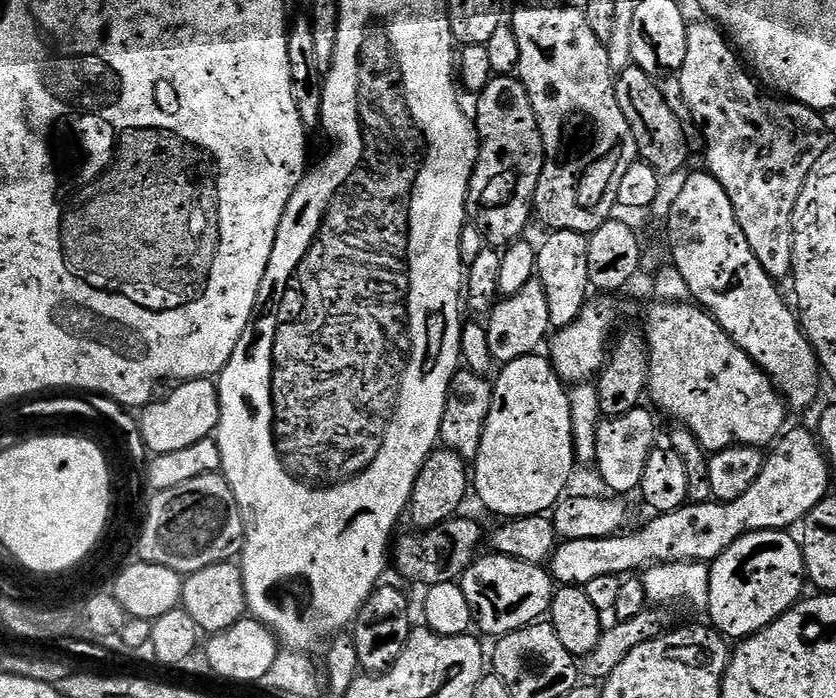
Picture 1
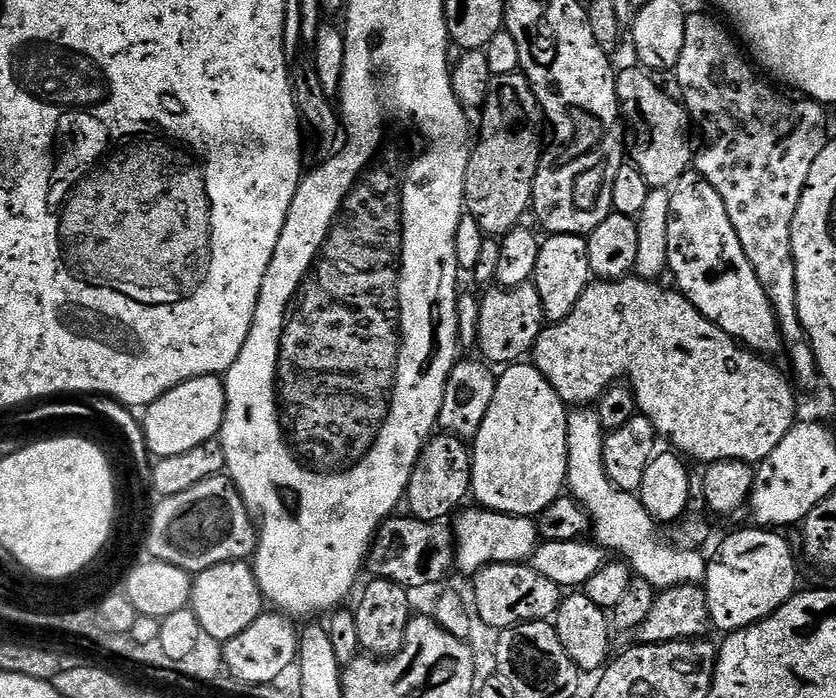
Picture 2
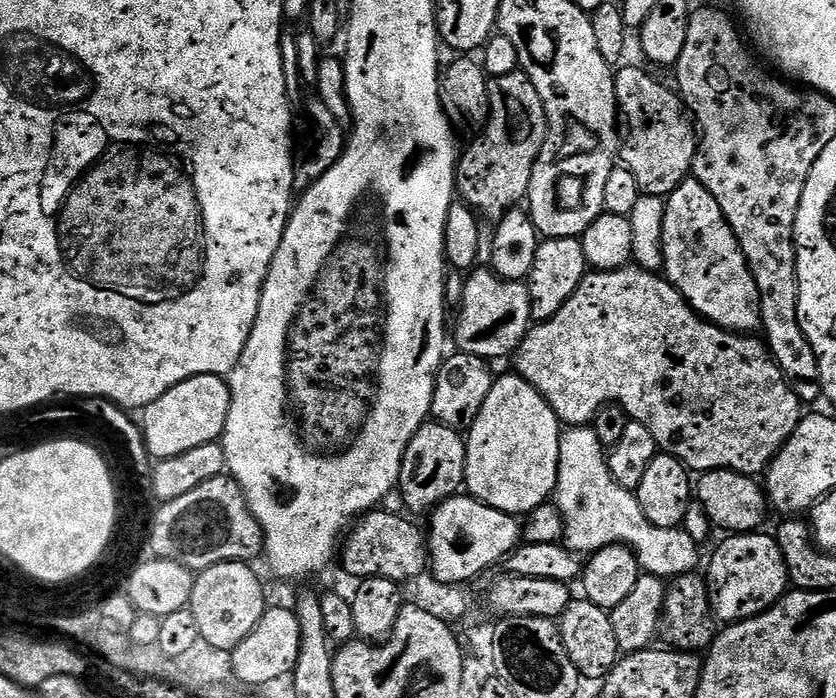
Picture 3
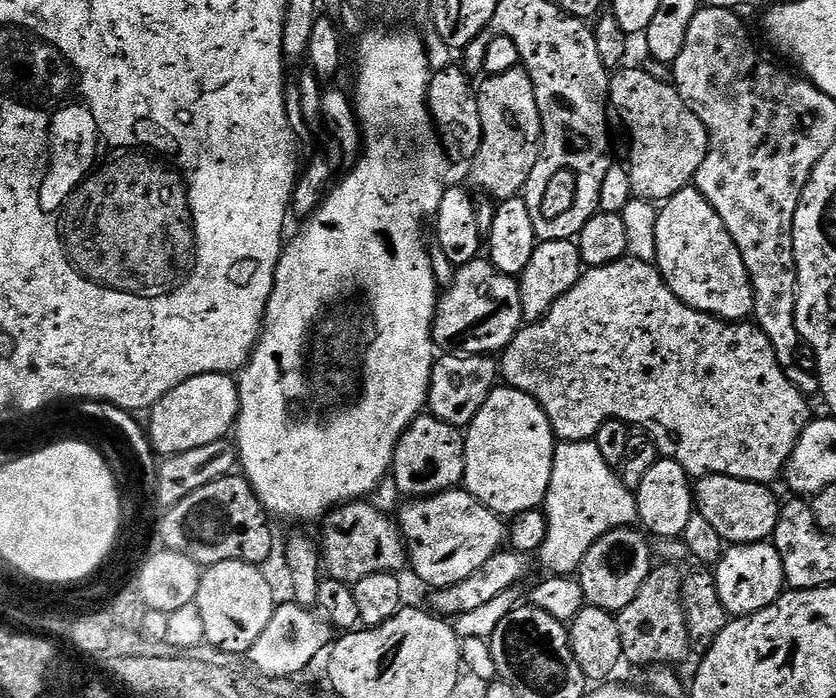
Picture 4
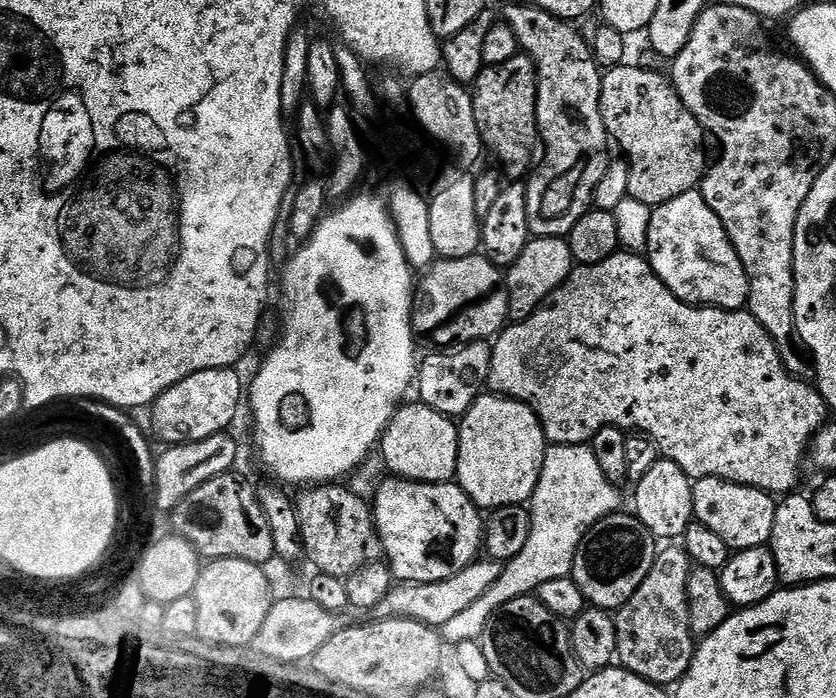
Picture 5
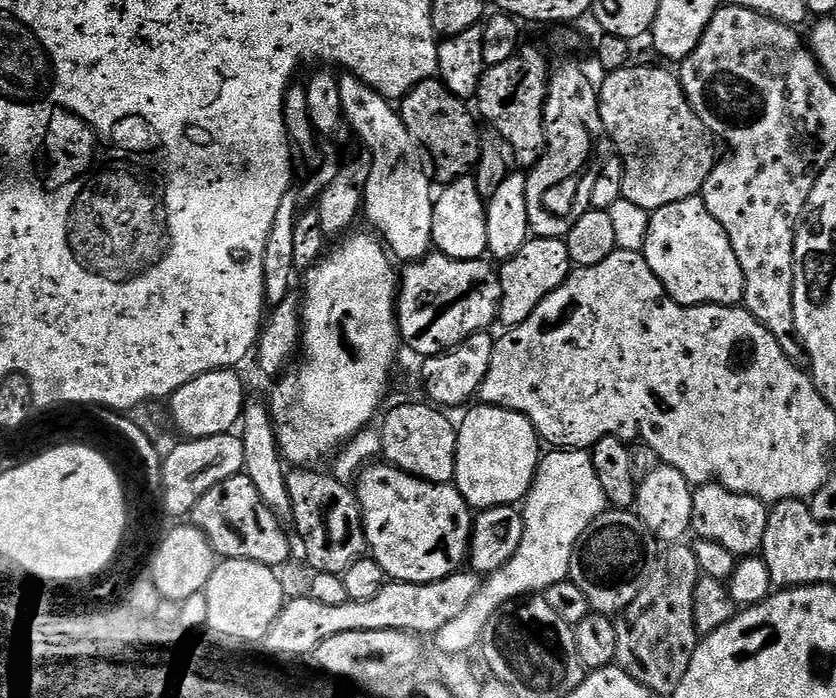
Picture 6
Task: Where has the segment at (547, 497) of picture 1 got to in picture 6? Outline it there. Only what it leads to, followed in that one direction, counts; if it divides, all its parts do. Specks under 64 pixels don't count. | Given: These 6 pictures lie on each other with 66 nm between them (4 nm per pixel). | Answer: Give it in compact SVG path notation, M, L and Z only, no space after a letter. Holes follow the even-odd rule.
M482 403L475 407L463 413L464 421L456 429L455 486L473 510L519 505L535 482L542 457L541 438L526 417L509 408Z

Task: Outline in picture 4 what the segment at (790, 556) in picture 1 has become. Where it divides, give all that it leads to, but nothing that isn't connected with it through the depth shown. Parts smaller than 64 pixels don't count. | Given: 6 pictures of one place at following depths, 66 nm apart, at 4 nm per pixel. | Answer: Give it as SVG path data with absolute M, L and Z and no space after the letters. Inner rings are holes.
M733 544L725 547L724 557L714 566L718 598L726 606L729 617L749 616L778 599L785 591L782 558L778 558L775 544Z

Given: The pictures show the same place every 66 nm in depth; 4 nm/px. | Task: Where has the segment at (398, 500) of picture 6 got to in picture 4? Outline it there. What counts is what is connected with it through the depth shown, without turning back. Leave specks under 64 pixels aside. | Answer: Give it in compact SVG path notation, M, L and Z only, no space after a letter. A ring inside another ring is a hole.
M453 490L451 492L440 492L436 496L421 496L419 498L412 498L407 501L408 504L401 510L398 515L398 527L401 536L404 537L404 547L408 549L408 564L410 568L416 571L416 576L424 584L429 584L429 589L439 590L441 588L449 588L458 582L462 582L466 578L470 578L470 574L474 574L474 570L480 569L485 562L490 558L494 558L496 552L501 551L506 544L506 524L501 517L497 516L495 512L491 512L486 505L478 502L466 490Z

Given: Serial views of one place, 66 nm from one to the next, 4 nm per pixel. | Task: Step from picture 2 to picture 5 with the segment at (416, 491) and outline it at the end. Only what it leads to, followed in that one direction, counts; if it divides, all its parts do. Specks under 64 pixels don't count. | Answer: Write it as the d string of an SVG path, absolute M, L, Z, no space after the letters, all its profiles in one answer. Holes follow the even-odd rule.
M419 402L405 403L388 424L384 438L378 445L379 455L384 455L384 464L393 477L402 480L413 480L419 484L446 484L456 480L458 466L458 442L460 429L457 421L450 416L444 416L438 410Z

